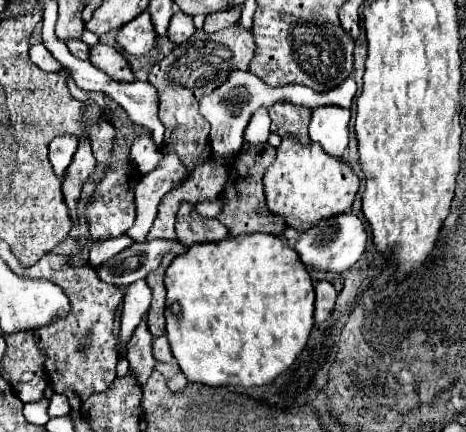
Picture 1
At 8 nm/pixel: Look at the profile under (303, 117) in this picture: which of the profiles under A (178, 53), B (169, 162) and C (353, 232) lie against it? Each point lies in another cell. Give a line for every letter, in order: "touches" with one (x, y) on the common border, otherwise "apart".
A: apart
B: apart
C: apart

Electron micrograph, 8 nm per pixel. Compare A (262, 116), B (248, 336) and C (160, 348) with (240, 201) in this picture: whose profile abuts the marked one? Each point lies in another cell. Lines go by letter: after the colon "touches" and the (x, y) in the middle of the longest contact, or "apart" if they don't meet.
A: touches (257, 145)
B: touches (256, 232)
C: apart

